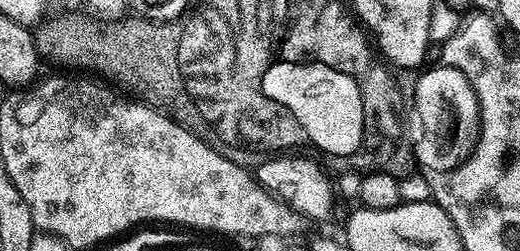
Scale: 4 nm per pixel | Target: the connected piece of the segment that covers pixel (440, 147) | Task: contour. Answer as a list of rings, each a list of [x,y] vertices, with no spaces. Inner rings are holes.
[[[441,64],[435,66],[417,77],[412,97],[424,138],[415,141],[415,158],[421,169],[426,168],[432,174],[446,173],[465,162],[480,132],[478,94],[471,82],[459,69]]]

